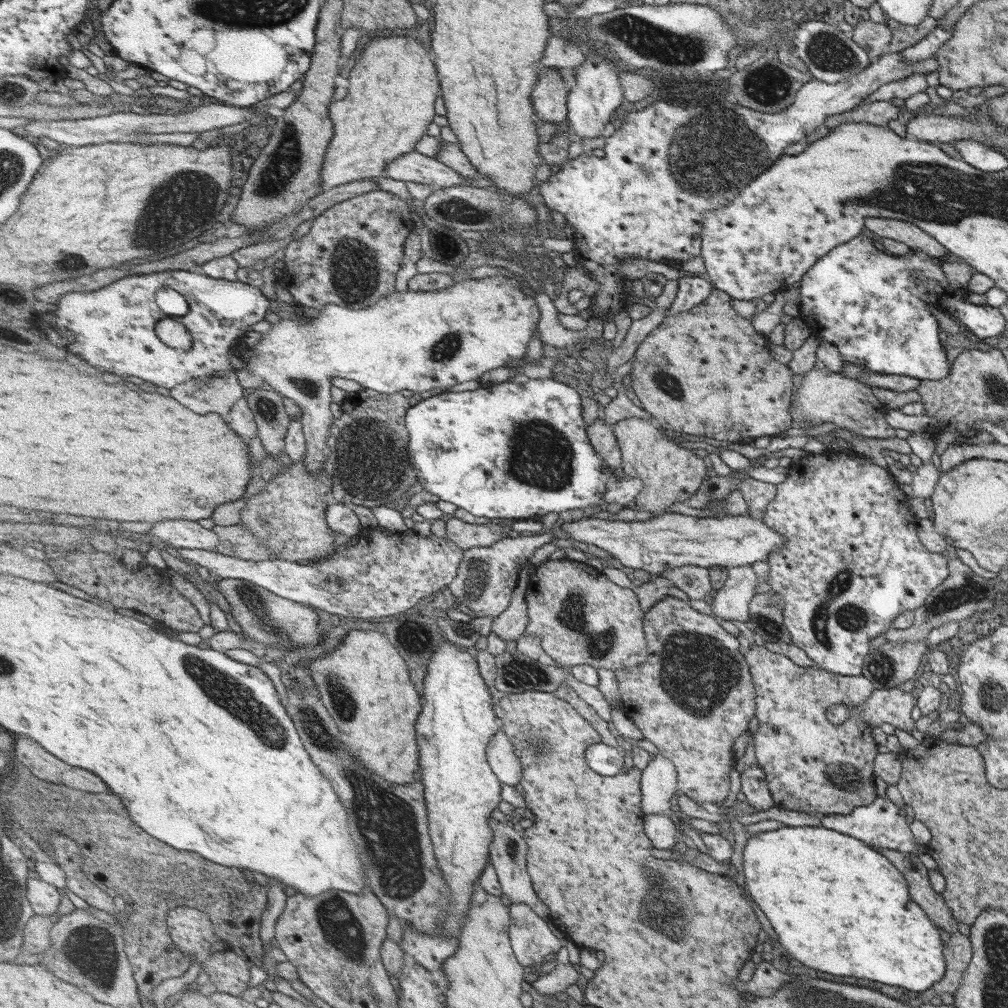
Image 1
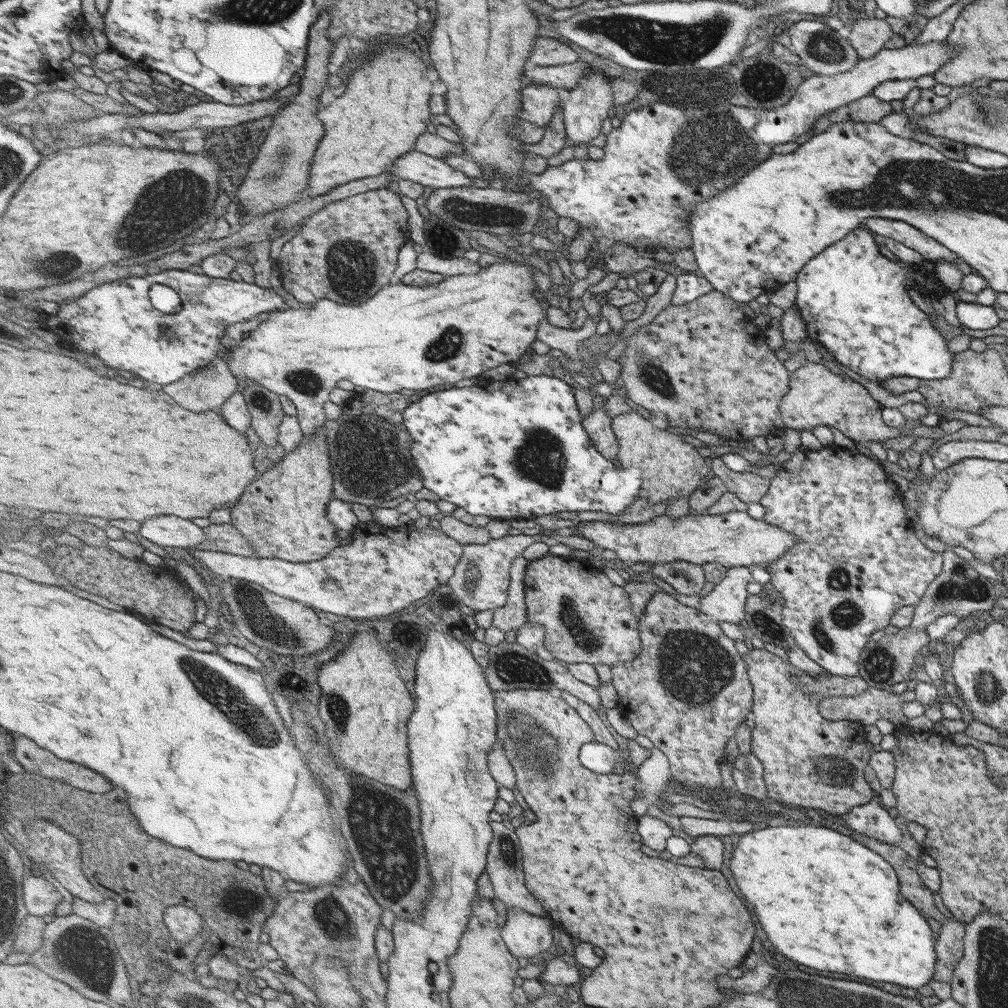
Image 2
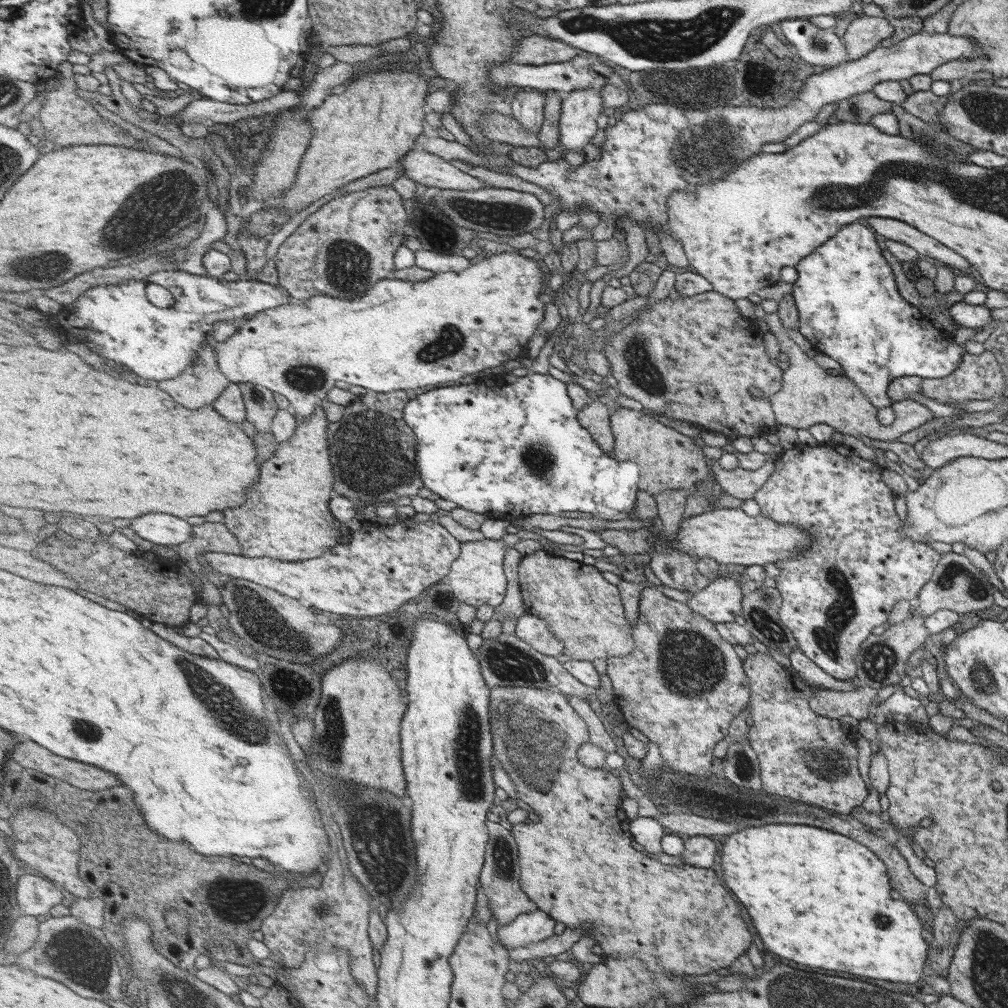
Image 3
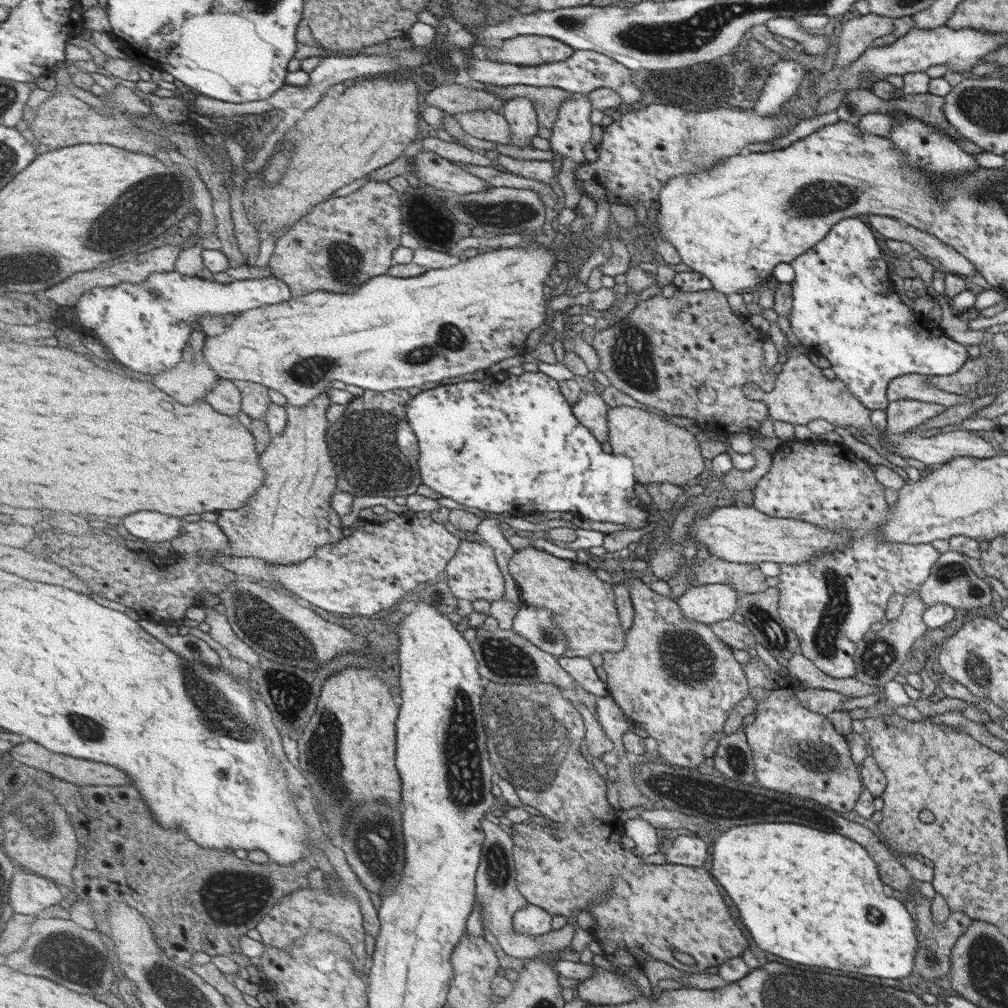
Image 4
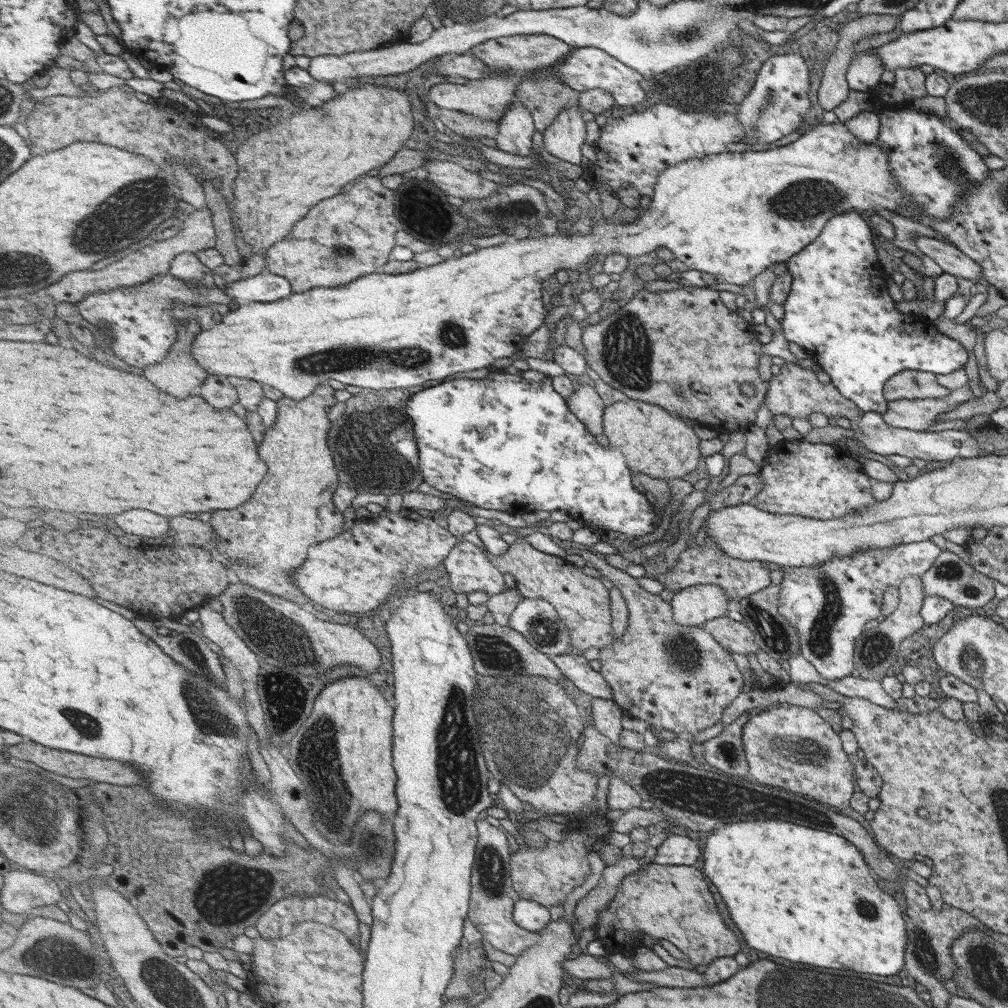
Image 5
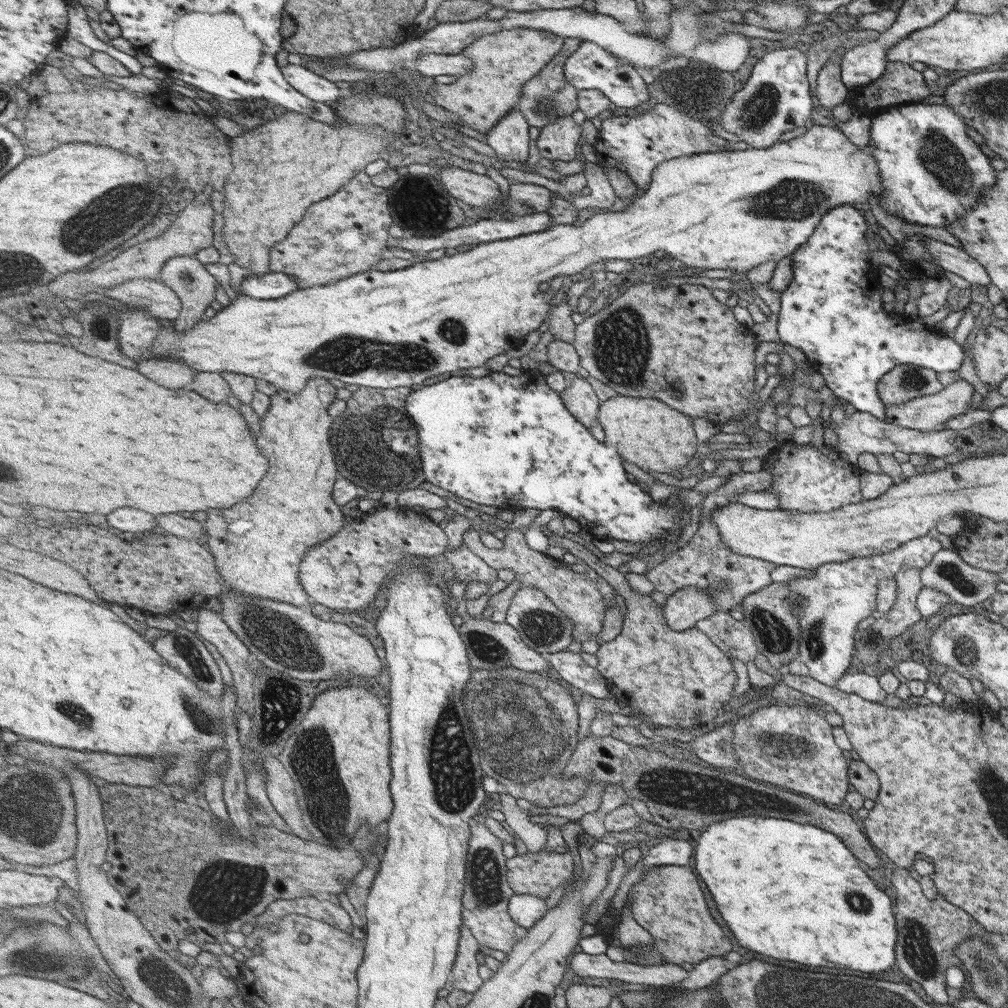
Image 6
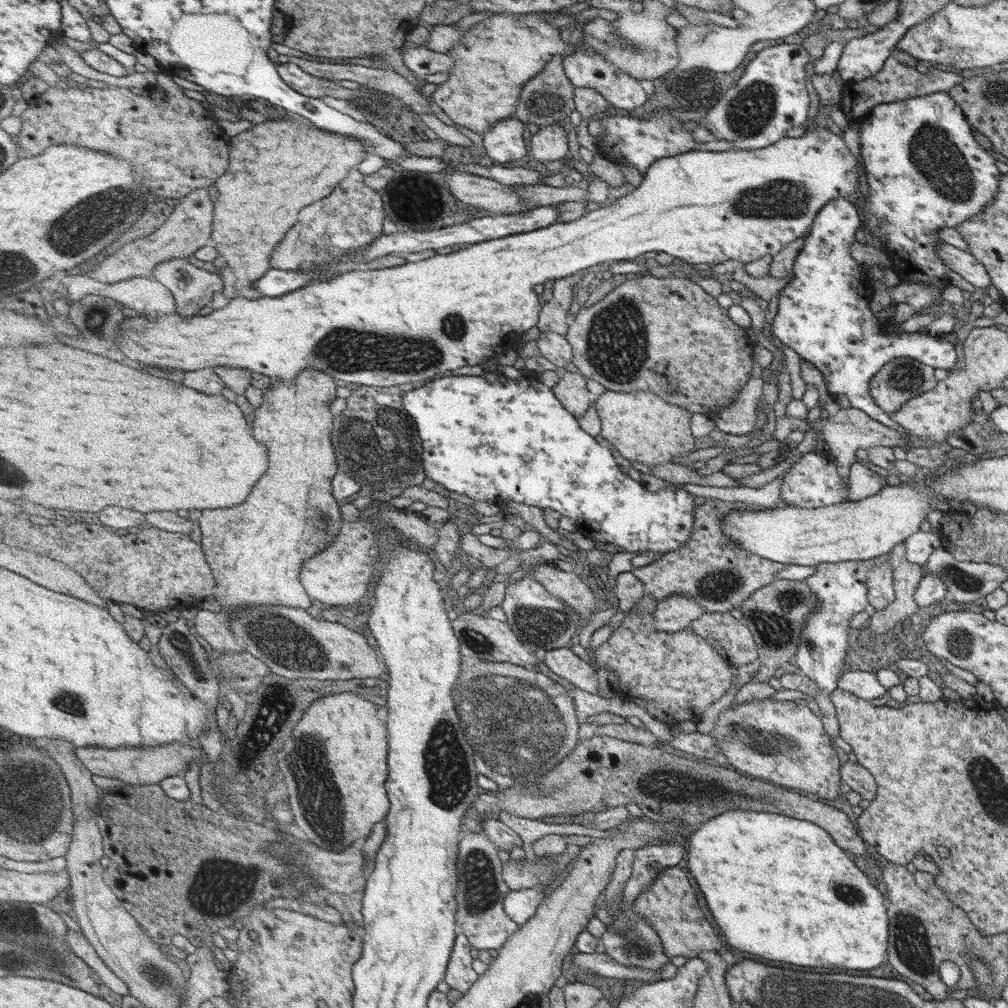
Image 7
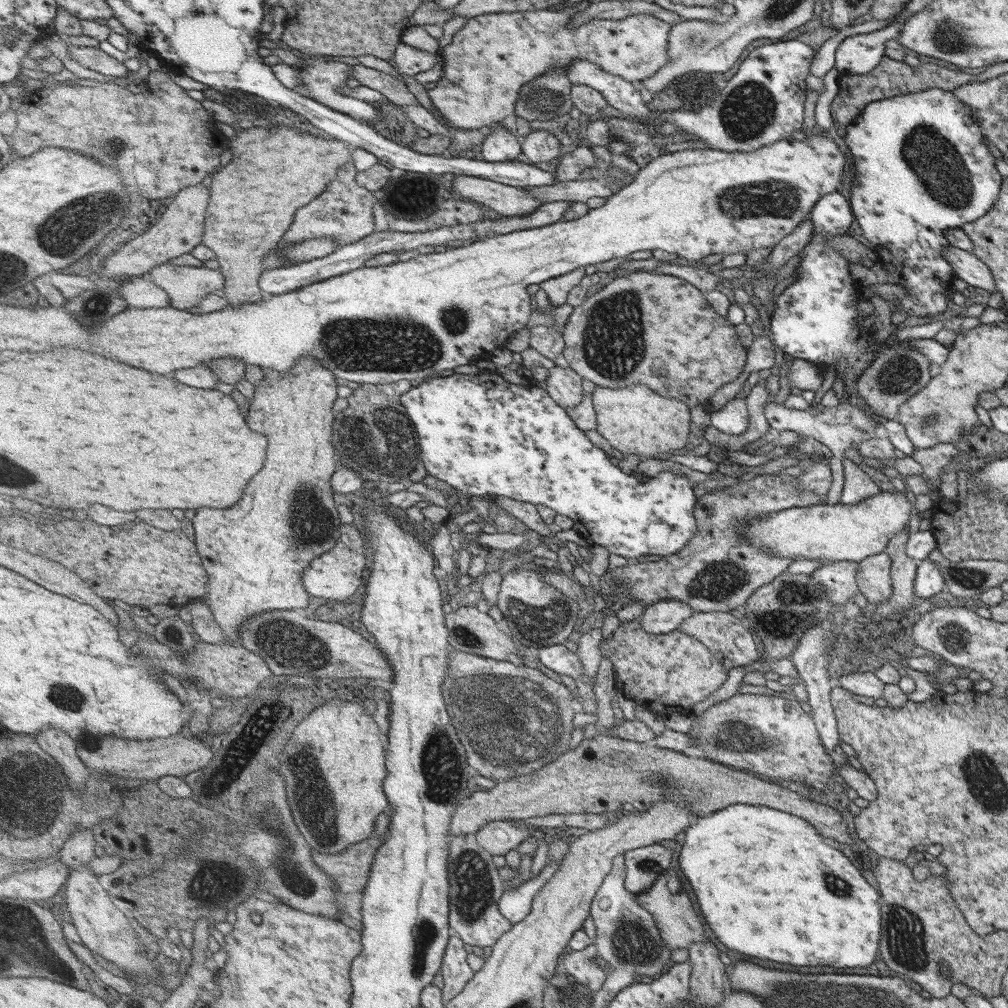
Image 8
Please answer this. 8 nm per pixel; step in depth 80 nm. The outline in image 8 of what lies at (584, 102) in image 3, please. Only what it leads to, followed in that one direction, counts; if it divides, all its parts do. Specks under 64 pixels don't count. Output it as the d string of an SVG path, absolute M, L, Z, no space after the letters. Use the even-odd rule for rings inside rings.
M545 130L535 131L523 138L523 155L532 164L559 161L563 154L559 138Z

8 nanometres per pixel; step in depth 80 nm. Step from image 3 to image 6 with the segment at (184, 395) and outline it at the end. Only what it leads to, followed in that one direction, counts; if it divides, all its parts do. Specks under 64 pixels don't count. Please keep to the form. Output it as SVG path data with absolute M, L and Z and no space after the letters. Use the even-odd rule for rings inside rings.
M178 256L165 264L159 278L182 298L184 304L181 316L174 322L175 329L183 332L195 328L215 300L215 276L207 272L196 256ZM175 359L161 360L155 362L153 360L145 360L139 364L139 370L143 374L147 374L147 378L153 378L157 384L165 386L165 388L185 388L194 381L198 371L188 366L185 361L178 361ZM161 364L161 366L159 366Z

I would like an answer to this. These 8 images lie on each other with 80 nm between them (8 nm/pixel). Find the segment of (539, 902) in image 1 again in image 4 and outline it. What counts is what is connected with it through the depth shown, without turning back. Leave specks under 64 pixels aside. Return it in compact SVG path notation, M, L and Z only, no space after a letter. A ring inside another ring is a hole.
M489 820L482 822L486 834L483 850L483 863L480 865L476 878L476 898L483 905L482 911L484 927L497 938L499 946L511 957L527 960L542 956L552 950L563 950L569 946L576 927L582 930L592 931L596 926L596 917L588 910L582 910L576 916L576 926L566 923L563 927L551 930L549 934L541 936L529 936L520 934L515 929L515 916L522 908L530 904L528 898L518 889L517 867L514 857L516 843L499 824L493 824Z

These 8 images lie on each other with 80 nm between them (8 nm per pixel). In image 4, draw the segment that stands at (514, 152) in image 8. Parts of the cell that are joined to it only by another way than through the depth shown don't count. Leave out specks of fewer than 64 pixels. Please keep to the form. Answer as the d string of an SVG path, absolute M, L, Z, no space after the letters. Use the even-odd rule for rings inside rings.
M514 97L507 101L504 115L511 128L511 146L530 146L531 138L539 134L539 120L535 102L525 97Z

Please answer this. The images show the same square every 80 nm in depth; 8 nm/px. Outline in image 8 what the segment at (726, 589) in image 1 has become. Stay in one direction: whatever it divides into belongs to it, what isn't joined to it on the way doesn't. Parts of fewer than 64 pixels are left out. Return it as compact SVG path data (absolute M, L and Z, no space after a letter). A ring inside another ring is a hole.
M663 599L645 606L641 616L636 620L643 632L647 634L668 634L676 631L679 623L693 615L693 610L675 599Z

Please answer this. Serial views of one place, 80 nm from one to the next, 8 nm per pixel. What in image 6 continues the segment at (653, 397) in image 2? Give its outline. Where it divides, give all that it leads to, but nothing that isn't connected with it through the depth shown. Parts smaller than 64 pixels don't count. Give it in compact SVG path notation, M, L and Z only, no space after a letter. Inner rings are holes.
M639 282L629 287L623 294L614 292L613 301L610 305L601 309L595 315L591 315L591 317L578 318L574 345L577 352L582 356L582 367L589 372L590 376L608 385L619 395L637 398L655 398L664 402L675 411L680 411L683 415L706 418L716 425L724 424L728 421L728 418L739 417L743 411L749 409L752 392L756 390L756 382L754 381L756 378L753 378L753 376L756 376L755 364L753 364L753 360L755 360L755 354L753 354L755 352L755 338L753 338L753 334L749 332L749 328L745 328L745 324L741 324L734 317L732 308L719 304L705 286L688 283L679 286L662 286L657 285L657 283ZM667 370L671 370L671 374L675 378L675 388L653 388L653 386L649 386L649 372L661 372L661 376L663 376Z

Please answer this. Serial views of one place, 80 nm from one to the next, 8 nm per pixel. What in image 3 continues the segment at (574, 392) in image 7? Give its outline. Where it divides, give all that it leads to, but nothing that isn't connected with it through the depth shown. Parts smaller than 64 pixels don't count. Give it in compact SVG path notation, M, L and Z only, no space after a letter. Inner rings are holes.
M594 397L583 411L578 411L580 422L591 431L600 447L608 452L614 452L616 447L616 438L610 419L613 411L614 409L607 403Z

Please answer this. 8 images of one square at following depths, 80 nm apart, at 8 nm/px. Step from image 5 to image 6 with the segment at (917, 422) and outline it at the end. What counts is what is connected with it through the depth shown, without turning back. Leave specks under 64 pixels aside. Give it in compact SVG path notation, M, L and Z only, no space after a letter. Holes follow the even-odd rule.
M963 379L956 380L947 386L943 386L937 394L928 394L913 398L912 401L901 402L897 406L889 406L884 413L884 421L906 429L918 430L921 432L933 432L945 429L945 422L957 414L967 412L967 404L971 402L973 388Z

